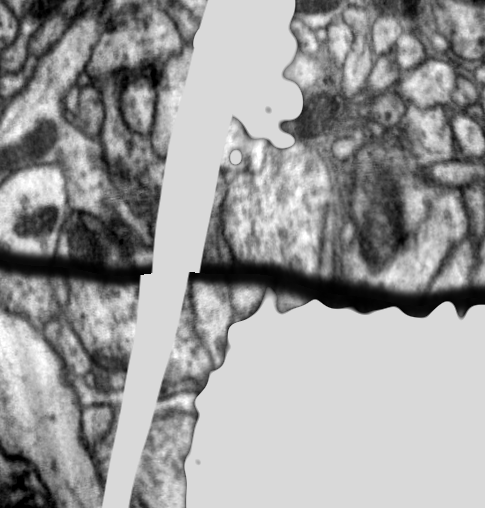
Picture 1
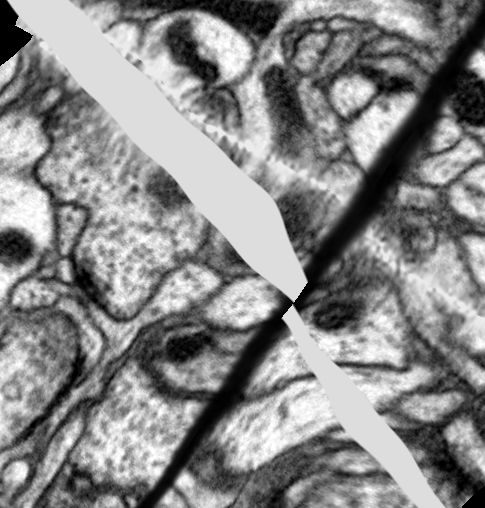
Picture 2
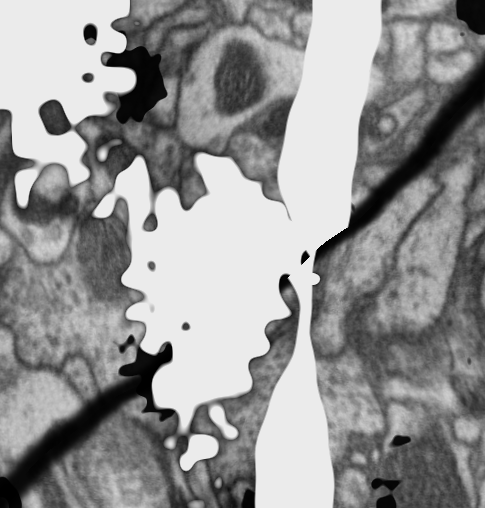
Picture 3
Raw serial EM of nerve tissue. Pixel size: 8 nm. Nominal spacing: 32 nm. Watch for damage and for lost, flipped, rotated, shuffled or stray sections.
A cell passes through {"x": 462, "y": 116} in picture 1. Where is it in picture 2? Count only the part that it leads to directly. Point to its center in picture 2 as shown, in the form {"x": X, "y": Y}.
{"x": 477, "y": 336}

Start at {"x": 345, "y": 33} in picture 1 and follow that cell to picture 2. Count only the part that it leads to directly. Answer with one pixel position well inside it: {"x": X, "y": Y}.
{"x": 447, "y": 133}

